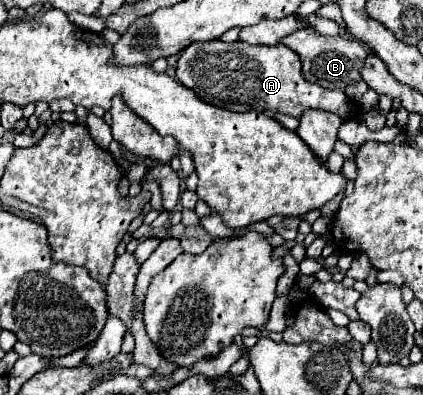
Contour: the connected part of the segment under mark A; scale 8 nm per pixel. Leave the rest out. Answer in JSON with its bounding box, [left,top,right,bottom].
[175,38,357,120]

